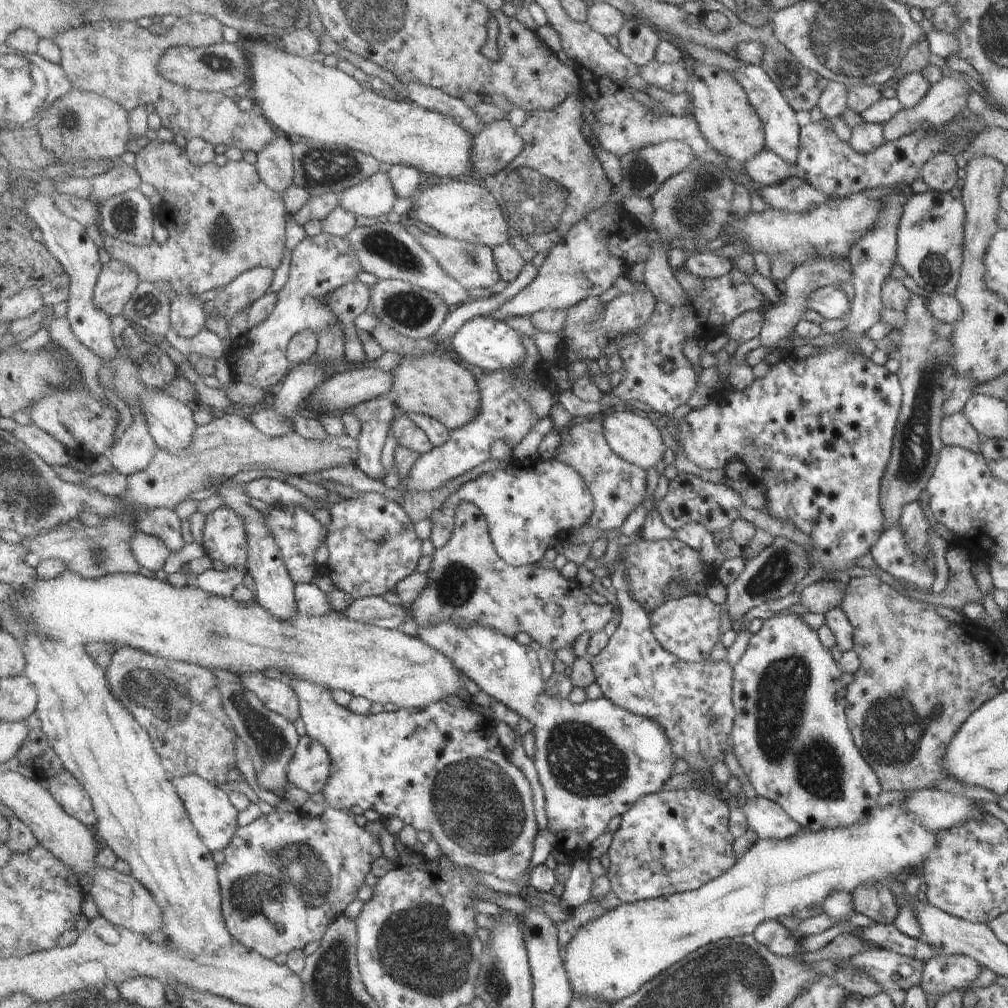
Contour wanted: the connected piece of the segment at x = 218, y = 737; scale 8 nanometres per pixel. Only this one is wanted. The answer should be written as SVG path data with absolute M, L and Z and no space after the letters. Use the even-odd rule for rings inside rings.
M123 647L117 648L106 676L112 692L148 730L172 778L195 774L217 786L231 782L227 780L227 772L237 770L235 739L238 735L225 712L221 684L211 670Z

